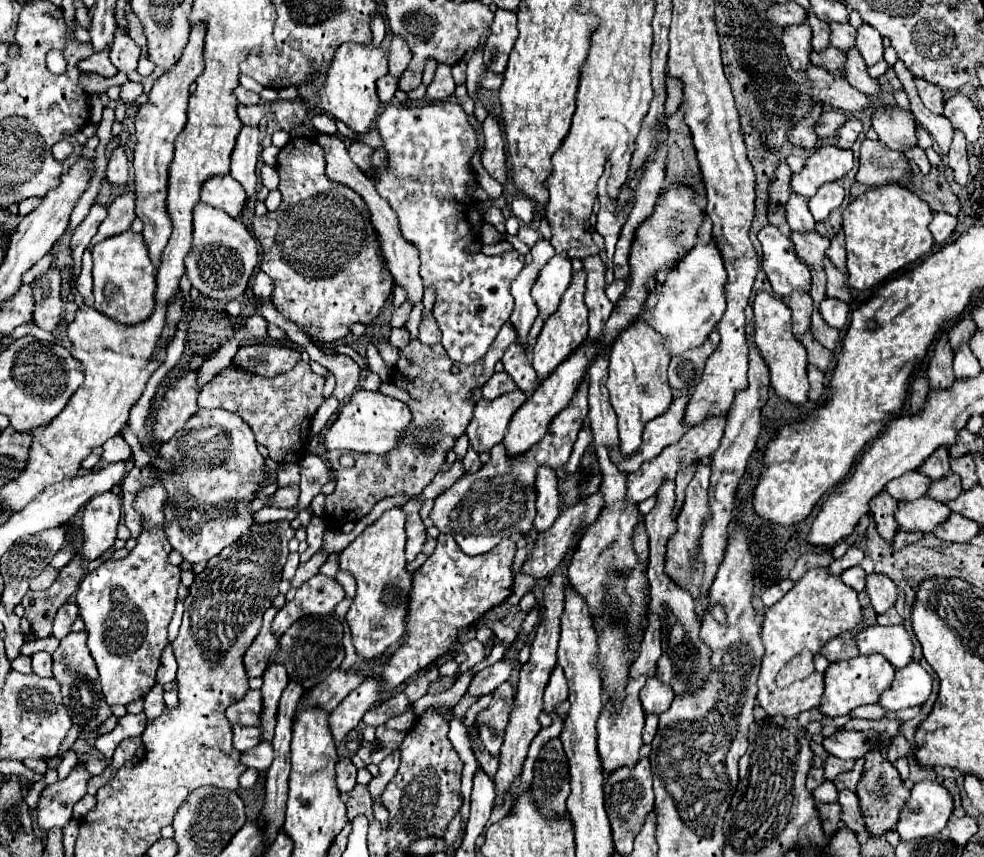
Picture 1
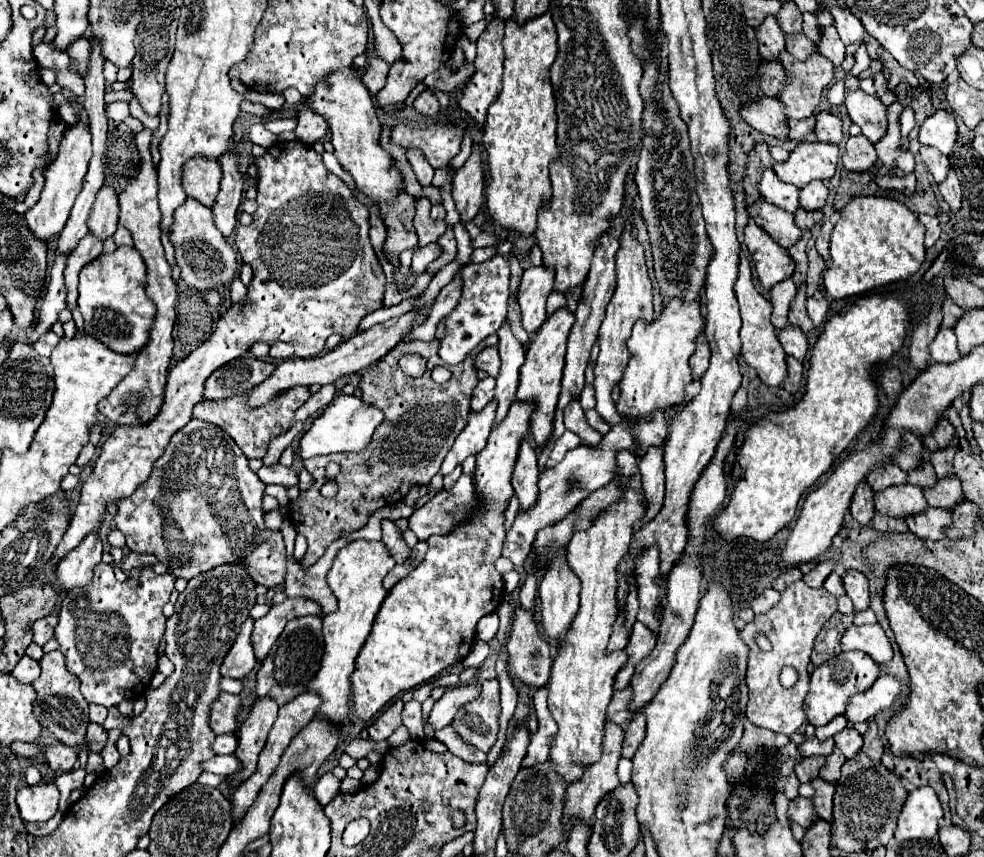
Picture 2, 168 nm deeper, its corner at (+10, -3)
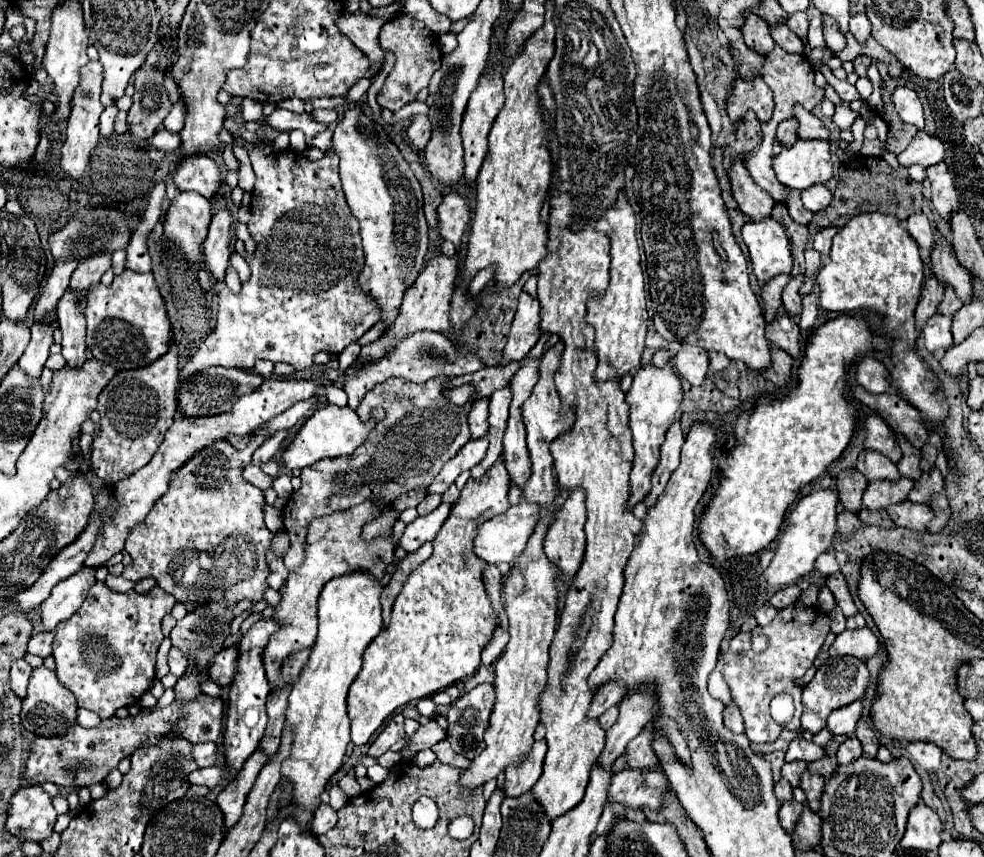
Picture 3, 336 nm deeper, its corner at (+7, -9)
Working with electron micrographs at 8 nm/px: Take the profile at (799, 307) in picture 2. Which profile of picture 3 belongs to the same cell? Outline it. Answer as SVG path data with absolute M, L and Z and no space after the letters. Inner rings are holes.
M802 275L800 277L792 277L792 281L786 285L786 289L784 289L784 309L792 315L792 317L796 317L798 313L802 313L802 297L800 297L800 287L802 287L802 283L804 283L804 279L802 279Z

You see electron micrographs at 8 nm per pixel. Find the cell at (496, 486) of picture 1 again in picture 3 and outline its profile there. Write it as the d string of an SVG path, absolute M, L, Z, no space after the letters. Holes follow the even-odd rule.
M442 503L432 513L424 515L424 517L418 517L410 525L406 525L406 531L404 531L402 539L400 539L400 547L404 547L408 553L412 553L418 547L422 547L426 541L434 541L434 537L438 535L440 527L448 519L450 511L452 511L452 505L450 503Z

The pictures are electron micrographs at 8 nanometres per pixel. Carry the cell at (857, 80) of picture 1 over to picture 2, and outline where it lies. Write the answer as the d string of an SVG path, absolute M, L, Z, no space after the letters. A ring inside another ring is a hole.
M833 25L823 27L821 43L819 43L819 53L823 57L827 57L835 67L839 67L841 61L845 59L845 43L839 39L839 35L837 35Z

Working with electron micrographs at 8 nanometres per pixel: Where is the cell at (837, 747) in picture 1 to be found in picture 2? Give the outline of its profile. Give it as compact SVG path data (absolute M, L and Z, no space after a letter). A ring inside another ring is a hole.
M807 737L805 743L797 745L797 751L801 753L801 757L811 757L811 755L823 755L823 757L827 757L827 755L831 755L833 747L835 747L833 739L827 739L827 741L821 743L817 737Z

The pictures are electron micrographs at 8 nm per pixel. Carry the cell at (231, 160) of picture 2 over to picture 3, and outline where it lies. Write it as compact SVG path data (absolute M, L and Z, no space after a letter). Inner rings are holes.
M220 207L214 211L208 239L204 241L206 267L212 271L214 279L222 279L228 265L230 265L232 223L234 223L234 217L226 207Z

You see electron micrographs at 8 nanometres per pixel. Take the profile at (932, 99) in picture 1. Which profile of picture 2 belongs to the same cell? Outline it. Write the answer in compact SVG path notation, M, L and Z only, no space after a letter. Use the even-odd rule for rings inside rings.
M879 51L877 53L879 55L879 61L891 71L891 77L889 77L889 89L891 91L895 91L895 87L897 87L897 83L907 83L907 85L911 85L911 87L917 87L917 81L913 79L913 75L911 75L911 71L907 71L905 67L901 67L887 51Z

